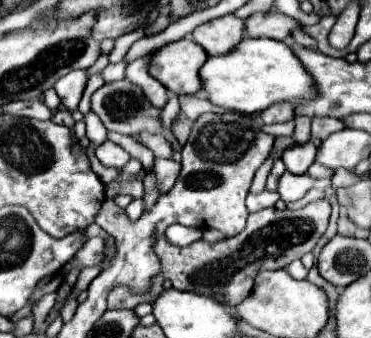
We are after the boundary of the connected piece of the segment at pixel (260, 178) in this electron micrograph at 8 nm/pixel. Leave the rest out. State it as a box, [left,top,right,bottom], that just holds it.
[250,156,274,192]

